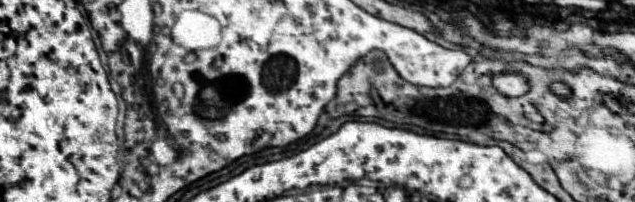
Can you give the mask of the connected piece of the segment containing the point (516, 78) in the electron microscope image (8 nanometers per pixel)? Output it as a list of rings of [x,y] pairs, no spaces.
[[[502,71],[502,73],[494,75],[492,85],[506,97],[520,97],[530,91],[528,79],[520,73],[512,73],[512,71]]]

